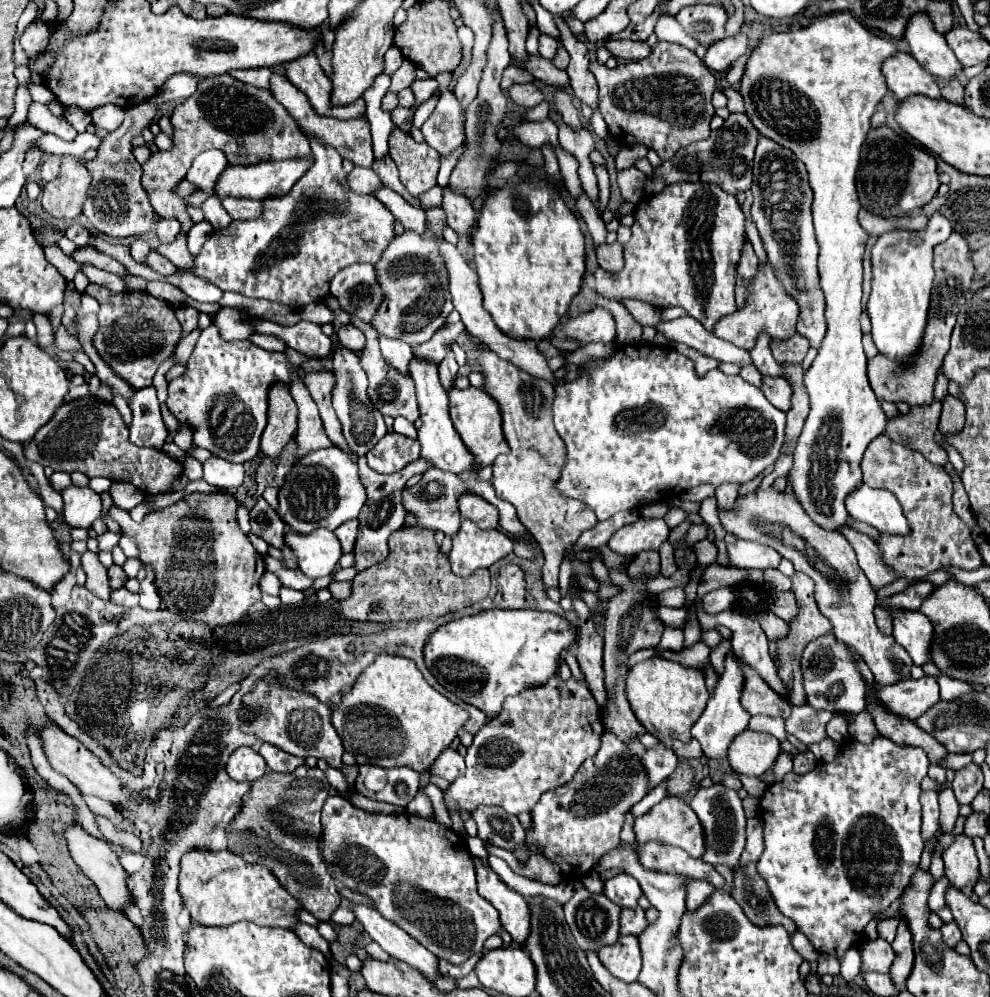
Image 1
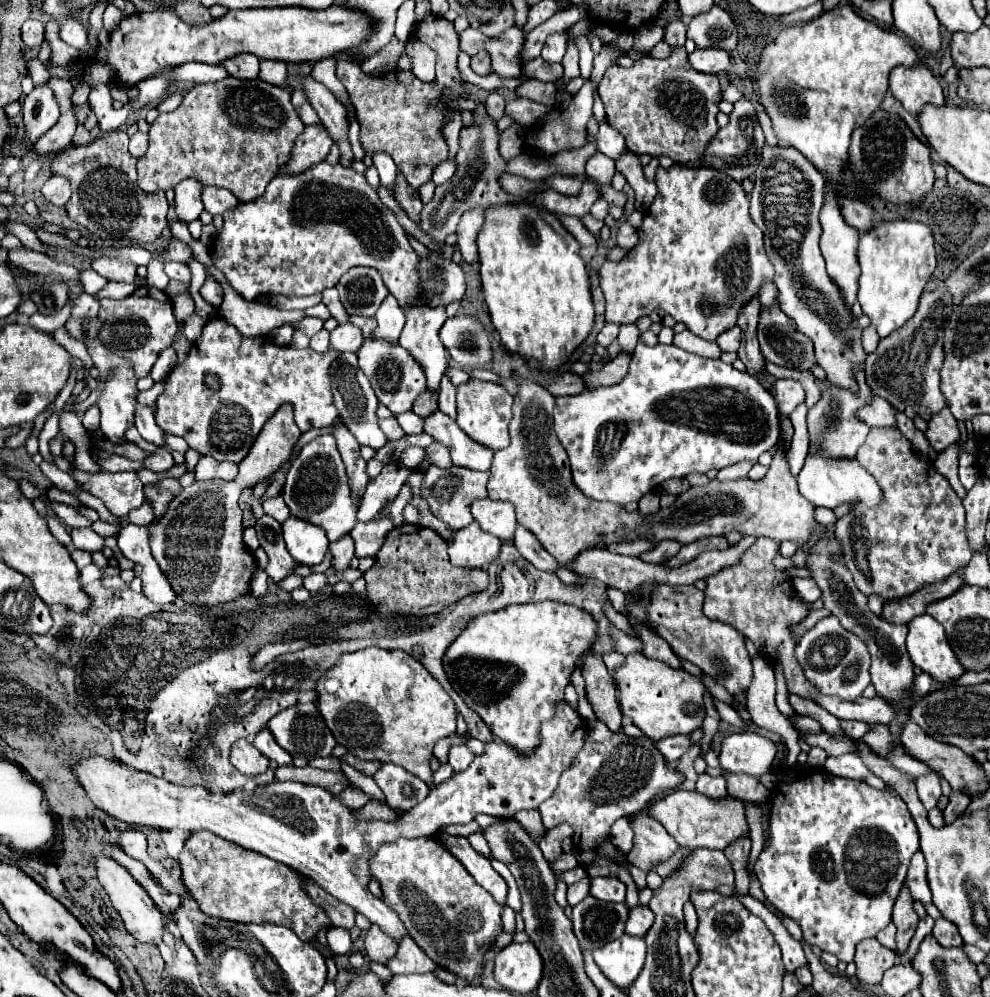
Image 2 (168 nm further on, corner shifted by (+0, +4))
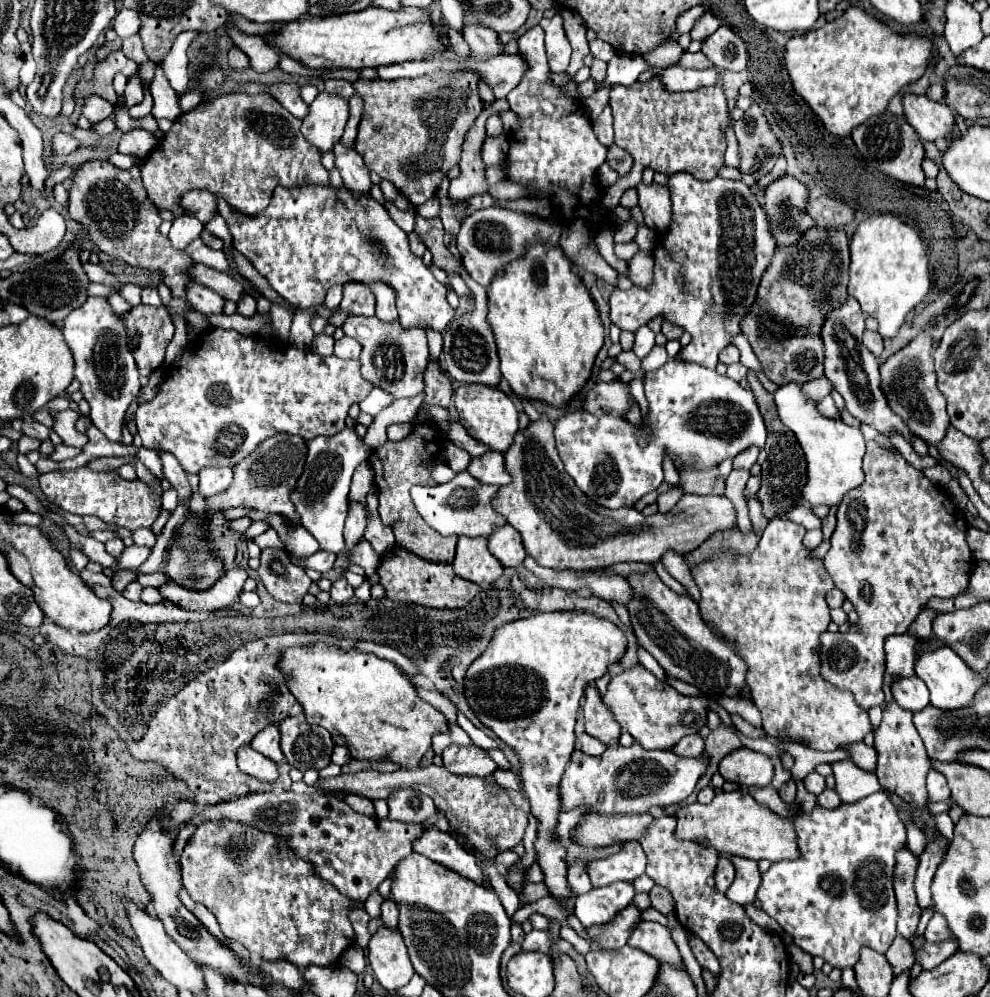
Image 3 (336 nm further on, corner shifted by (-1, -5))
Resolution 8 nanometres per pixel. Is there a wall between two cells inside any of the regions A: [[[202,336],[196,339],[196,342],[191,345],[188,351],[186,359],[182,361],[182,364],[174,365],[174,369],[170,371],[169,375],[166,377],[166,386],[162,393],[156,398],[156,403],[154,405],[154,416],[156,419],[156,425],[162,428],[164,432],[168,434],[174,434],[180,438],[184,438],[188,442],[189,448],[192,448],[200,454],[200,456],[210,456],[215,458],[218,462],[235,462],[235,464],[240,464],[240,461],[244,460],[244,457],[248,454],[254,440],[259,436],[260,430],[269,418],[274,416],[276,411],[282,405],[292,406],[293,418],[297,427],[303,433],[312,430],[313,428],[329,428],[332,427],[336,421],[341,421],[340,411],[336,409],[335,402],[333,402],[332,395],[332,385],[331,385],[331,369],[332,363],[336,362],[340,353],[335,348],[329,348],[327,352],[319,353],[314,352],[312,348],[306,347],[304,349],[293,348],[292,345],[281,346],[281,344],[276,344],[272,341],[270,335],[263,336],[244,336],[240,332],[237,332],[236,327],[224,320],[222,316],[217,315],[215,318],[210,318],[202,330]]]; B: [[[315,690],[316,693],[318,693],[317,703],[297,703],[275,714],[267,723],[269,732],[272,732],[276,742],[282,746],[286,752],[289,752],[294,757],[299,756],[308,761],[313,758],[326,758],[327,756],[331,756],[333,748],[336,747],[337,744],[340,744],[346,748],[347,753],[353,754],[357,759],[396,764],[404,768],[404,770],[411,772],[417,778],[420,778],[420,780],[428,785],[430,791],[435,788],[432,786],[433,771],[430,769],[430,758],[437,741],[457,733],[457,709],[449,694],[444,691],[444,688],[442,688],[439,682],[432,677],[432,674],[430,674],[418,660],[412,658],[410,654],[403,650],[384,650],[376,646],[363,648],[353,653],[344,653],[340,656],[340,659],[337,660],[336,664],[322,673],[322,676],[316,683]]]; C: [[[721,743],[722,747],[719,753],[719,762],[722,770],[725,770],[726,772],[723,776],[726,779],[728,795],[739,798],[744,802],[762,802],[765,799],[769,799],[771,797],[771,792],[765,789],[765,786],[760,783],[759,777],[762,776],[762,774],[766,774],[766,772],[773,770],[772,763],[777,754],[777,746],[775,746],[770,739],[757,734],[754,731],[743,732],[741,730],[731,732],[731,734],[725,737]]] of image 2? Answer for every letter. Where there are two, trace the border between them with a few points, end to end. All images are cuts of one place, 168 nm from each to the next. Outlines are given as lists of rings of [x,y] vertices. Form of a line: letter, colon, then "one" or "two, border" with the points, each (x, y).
A: one
B: two, border (317, 703), (316, 707), (337, 743)
C: two, border (726, 773), (728, 771), (743, 772), (758, 777)

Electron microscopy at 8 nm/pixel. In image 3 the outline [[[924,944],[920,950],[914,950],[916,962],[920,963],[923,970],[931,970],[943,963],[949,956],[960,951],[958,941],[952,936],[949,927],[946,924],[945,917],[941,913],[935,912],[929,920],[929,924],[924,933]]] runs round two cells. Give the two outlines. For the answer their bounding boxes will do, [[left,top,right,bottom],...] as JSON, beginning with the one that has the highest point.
[[924,912,952,943],[914,937,960,970]]

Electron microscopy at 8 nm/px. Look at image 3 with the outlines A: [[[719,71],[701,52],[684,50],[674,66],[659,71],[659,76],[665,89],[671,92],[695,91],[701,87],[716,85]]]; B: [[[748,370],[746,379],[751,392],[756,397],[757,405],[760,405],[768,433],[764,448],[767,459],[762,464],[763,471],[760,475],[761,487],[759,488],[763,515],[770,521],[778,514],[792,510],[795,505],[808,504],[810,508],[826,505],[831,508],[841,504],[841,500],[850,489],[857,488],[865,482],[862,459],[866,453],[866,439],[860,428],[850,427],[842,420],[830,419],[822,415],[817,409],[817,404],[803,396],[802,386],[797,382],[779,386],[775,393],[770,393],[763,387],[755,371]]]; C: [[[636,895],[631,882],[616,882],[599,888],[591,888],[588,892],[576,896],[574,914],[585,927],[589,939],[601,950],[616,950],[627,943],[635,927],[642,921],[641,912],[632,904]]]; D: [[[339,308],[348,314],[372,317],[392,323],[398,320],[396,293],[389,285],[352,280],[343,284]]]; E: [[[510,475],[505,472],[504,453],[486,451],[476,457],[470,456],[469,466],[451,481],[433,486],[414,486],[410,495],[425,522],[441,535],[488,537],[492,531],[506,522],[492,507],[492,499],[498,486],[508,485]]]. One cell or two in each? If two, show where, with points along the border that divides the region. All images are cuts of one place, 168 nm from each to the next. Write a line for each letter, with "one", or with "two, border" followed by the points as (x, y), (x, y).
A: two, border (674, 66), (696, 67), (699, 69), (712, 66)
B: two, border (774, 393), (777, 414), (794, 434), (804, 455), (805, 482), (801, 489), (804, 503)
C: two, border (631, 904), (622, 908), (610, 921), (602, 924), (590, 924), (585, 928)
D: two, border (366, 282), (375, 298), (376, 315)
E: two, border (466, 469), (480, 482), (497, 486)

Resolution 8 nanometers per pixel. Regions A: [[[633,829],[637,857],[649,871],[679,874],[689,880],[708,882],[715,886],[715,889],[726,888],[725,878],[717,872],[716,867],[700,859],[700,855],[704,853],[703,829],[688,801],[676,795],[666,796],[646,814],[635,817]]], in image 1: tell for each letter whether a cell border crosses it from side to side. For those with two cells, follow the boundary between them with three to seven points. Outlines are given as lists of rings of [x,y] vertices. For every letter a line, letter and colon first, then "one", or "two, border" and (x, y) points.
A: two, border (637, 847), (649, 841), (679, 846), (692, 857), (699, 859)

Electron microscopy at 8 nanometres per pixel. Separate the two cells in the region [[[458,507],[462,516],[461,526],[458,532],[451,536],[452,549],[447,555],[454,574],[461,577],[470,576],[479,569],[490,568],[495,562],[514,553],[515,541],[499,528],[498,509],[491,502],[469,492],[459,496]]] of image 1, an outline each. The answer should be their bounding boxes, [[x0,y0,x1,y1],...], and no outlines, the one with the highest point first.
[[458,493,499,530],[447,519,515,577]]

